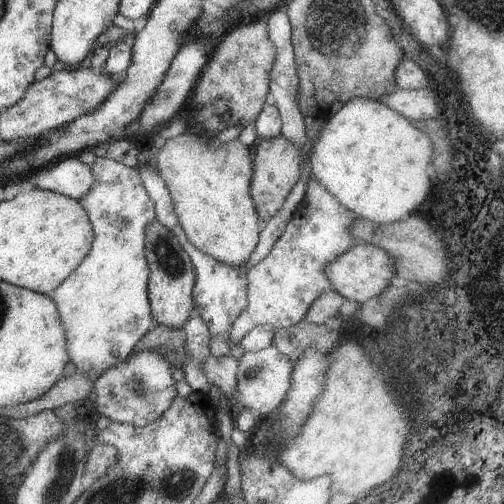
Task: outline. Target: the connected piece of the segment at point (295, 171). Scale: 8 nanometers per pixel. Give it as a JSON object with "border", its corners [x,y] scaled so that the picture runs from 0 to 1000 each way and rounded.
{"border":[[[548,270],[540,278],[522,278],[508,294],[508,313],[502,323],[502,349],[496,361],[496,389],[504,399],[512,425],[530,423],[528,433],[540,433],[563,409],[563,397],[595,353],[595,323],[603,304],[587,286],[571,282],[563,270]]]}

